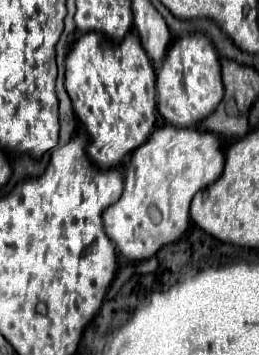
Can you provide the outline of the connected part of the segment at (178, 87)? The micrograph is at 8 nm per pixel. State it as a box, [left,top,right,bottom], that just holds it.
[157,35,223,127]

